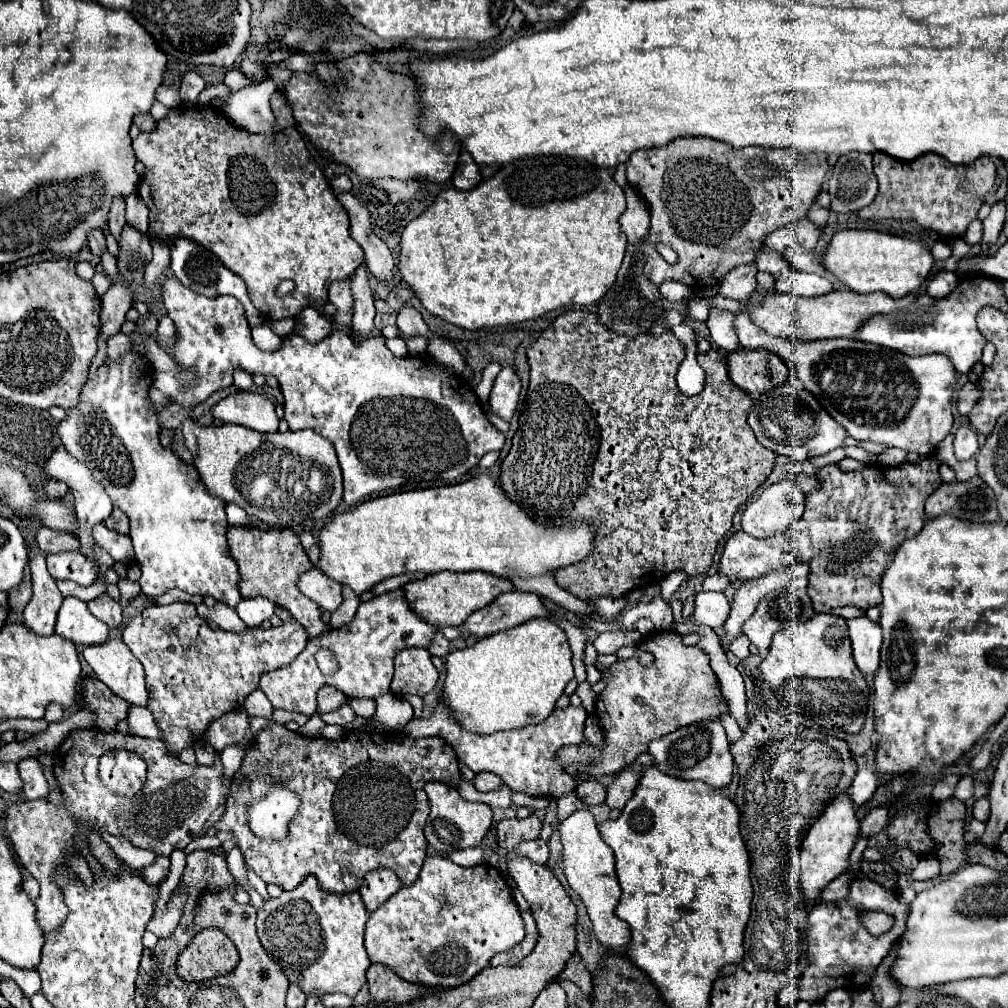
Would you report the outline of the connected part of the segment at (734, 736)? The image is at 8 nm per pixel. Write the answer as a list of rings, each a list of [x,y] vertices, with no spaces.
[[[728,712],[724,718],[720,718],[722,720],[722,726],[726,728],[726,734],[728,734],[728,740],[730,742],[738,742],[740,740],[740,736],[742,736],[742,730],[740,730],[740,726],[738,726],[738,722],[734,720],[734,716]]]

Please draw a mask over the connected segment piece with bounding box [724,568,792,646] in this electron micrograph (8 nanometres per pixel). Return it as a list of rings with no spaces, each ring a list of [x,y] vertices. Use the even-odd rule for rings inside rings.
[[[780,568],[780,570],[772,570],[766,576],[760,576],[756,580],[744,582],[734,594],[732,612],[730,612],[730,616],[724,624],[724,630],[726,630],[724,646],[730,646],[732,640],[738,634],[742,634],[742,624],[744,624],[744,620],[748,620],[748,616],[752,616],[752,612],[756,610],[756,604],[768,592],[774,592],[776,588],[784,588],[790,580],[792,580],[792,570],[790,568]]]

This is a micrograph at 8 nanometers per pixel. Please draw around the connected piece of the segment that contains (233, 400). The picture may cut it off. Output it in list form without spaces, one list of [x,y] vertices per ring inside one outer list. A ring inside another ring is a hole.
[[[254,392],[230,394],[212,408],[212,414],[224,424],[240,424],[256,432],[278,430],[278,416],[274,412],[274,404],[266,396]]]

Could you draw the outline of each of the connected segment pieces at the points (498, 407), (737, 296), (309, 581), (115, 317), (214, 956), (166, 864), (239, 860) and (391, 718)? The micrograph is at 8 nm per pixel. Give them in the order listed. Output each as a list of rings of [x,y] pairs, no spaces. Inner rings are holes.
[[[504,366],[500,374],[496,376],[492,394],[490,394],[490,410],[498,414],[504,420],[510,420],[516,404],[518,404],[518,394],[520,394],[520,376],[514,368]]]
[[[742,264],[738,268],[732,268],[728,276],[718,284],[718,292],[726,298],[746,302],[748,296],[756,290],[756,264]]]
[[[316,568],[306,574],[300,574],[298,588],[304,596],[314,600],[322,610],[328,610],[328,612],[334,612],[342,602],[342,586],[326,578],[324,574],[318,574]]]
[[[114,282],[108,288],[108,292],[104,296],[100,296],[100,300],[102,300],[100,336],[108,336],[110,338],[110,336],[120,332],[120,326],[126,320],[126,312],[132,308],[134,294],[126,284]]]
[[[206,928],[182,950],[176,972],[184,982],[202,982],[226,976],[238,966],[238,950],[220,928]]]
[[[160,854],[160,856],[156,856],[156,860],[148,868],[144,868],[144,872],[142,872],[144,880],[148,884],[160,884],[166,878],[168,868],[170,868],[170,858],[164,856],[164,854]]]
[[[238,844],[226,854],[226,862],[228,862],[228,870],[234,874],[234,878],[238,878],[242,882],[248,882],[246,868],[244,868],[244,856],[242,856]]]
[[[388,692],[376,698],[375,702],[374,719],[388,729],[402,729],[402,724],[408,724],[408,720],[413,718],[413,708],[402,696],[392,696],[392,692]]]

